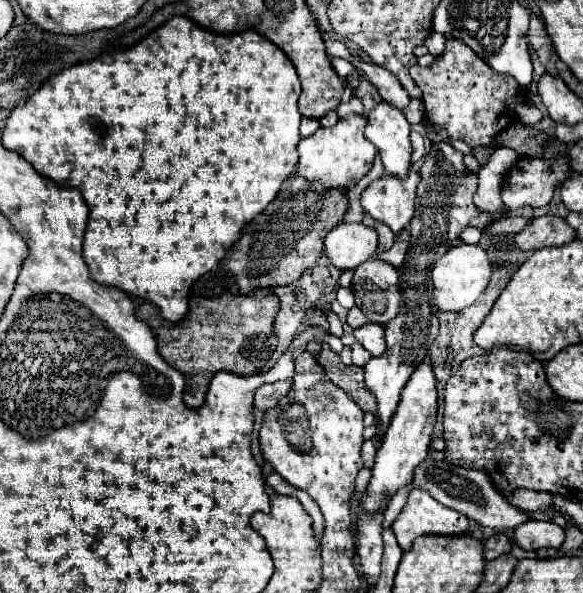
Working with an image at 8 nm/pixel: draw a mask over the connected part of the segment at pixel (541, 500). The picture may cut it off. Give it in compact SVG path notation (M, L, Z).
M515 490L515 494L511 494L511 504L521 508L521 510L555 510L559 512L555 506L553 506L553 496L547 494L547 492L533 492L533 490Z

